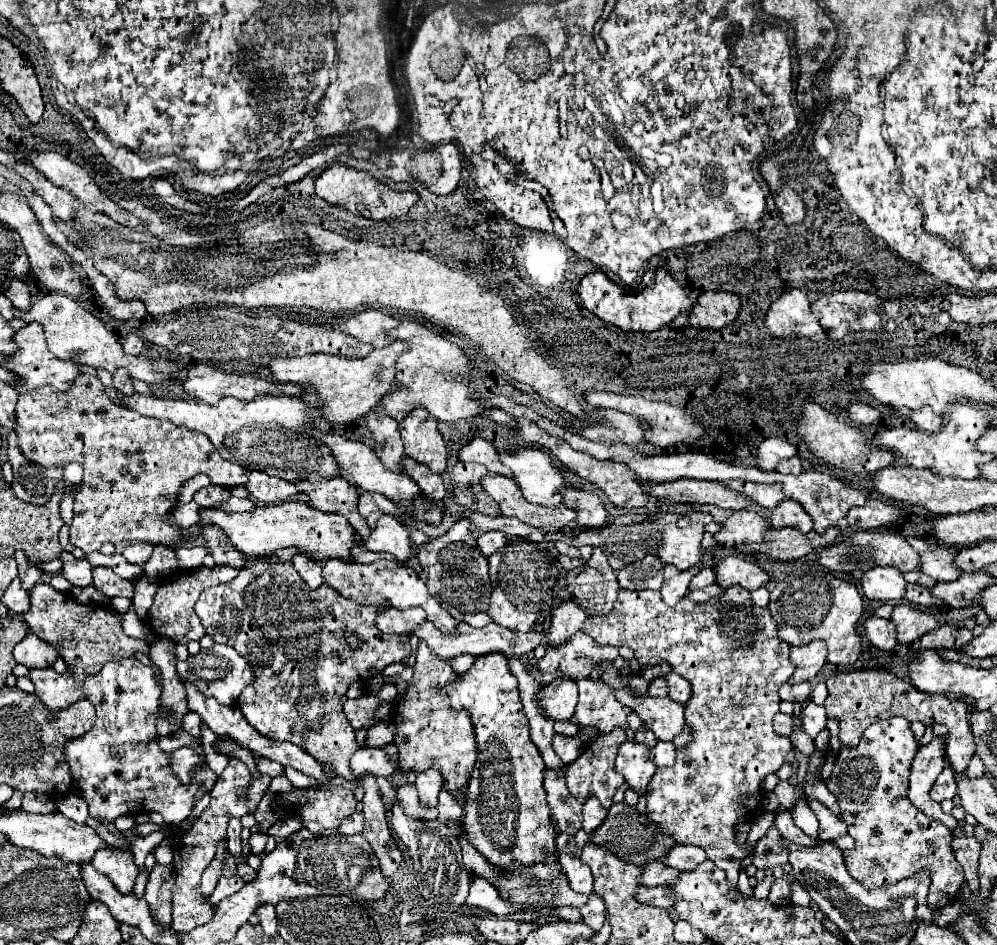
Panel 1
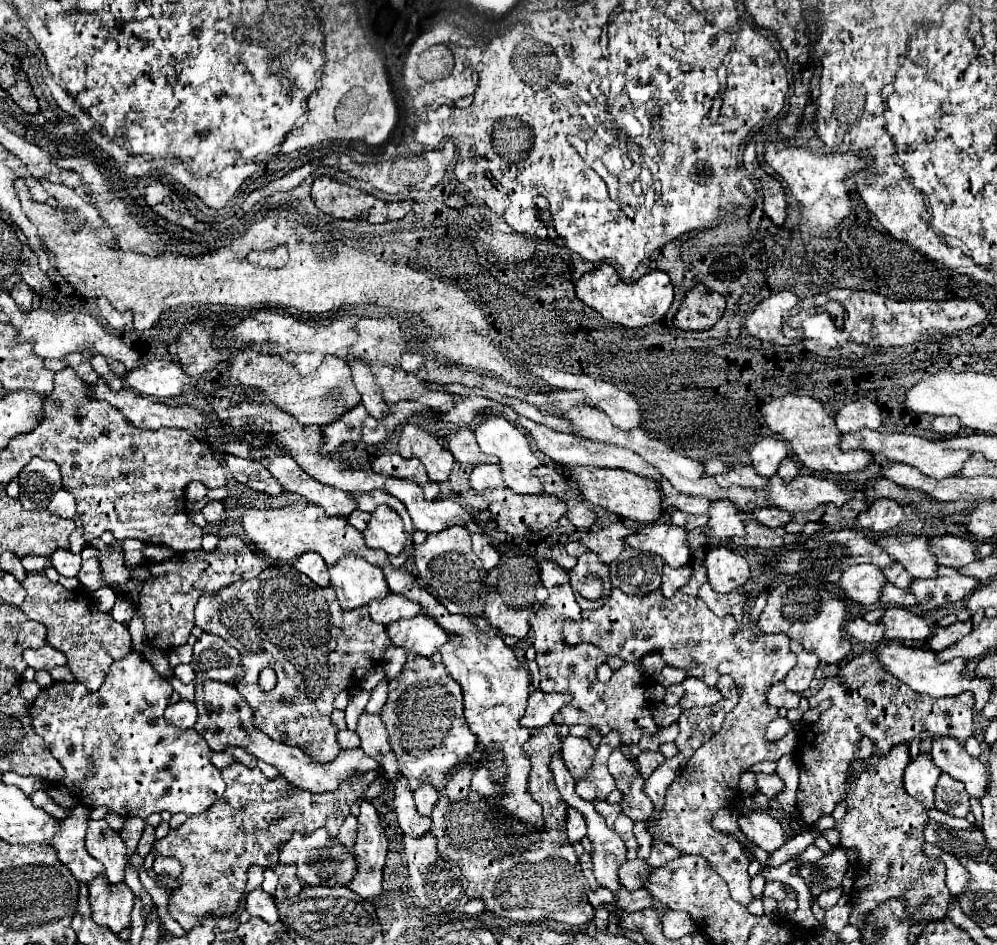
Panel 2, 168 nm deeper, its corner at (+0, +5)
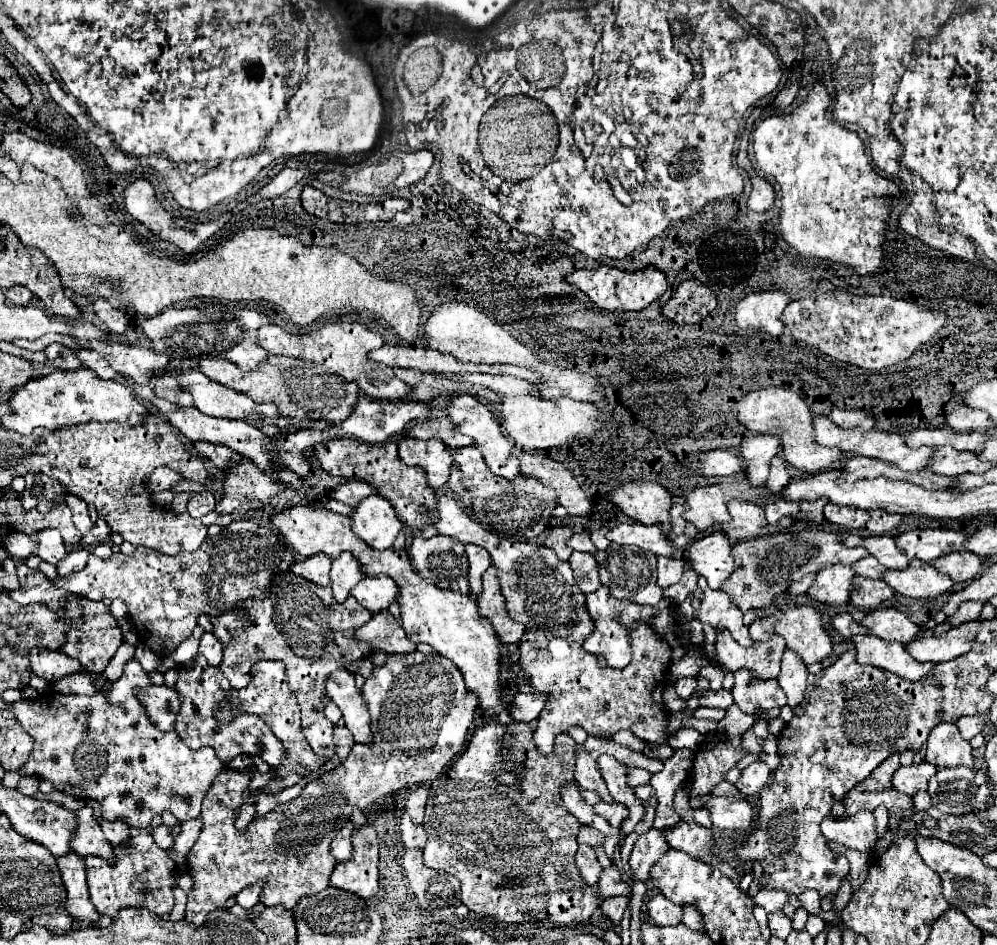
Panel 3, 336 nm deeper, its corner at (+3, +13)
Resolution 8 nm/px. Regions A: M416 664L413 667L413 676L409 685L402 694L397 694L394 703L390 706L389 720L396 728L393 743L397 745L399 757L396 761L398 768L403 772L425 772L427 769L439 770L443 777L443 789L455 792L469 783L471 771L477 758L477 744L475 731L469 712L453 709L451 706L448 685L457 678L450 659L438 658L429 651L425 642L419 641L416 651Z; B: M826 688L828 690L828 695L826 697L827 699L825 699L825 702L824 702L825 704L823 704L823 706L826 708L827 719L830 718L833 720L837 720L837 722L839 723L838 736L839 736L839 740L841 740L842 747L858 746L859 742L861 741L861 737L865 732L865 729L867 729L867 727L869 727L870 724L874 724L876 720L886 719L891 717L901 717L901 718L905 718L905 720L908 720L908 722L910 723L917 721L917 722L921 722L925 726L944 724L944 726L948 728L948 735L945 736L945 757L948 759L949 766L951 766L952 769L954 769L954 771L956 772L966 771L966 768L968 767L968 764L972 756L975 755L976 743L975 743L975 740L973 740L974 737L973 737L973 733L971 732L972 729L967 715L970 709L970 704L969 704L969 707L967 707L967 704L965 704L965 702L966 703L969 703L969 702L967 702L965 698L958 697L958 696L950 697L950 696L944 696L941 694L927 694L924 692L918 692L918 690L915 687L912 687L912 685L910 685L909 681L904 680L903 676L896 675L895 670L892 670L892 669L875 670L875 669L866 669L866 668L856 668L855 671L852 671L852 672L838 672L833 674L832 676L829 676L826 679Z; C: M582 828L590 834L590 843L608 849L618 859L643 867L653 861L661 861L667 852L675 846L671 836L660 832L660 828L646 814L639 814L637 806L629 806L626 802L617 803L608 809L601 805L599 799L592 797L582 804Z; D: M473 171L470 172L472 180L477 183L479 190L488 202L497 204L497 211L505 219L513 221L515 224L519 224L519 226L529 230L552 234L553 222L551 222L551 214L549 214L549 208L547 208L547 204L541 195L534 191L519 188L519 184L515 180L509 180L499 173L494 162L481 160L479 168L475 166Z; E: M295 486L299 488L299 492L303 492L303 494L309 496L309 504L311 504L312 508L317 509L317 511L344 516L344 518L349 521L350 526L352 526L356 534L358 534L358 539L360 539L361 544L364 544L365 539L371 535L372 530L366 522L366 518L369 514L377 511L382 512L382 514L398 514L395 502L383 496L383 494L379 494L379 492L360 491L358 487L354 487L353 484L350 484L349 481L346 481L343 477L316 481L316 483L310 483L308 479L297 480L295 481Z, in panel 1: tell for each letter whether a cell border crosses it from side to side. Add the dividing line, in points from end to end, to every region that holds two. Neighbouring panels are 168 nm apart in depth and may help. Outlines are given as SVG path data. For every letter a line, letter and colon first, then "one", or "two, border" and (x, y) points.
A: one
B: one
C: two, border (608, 809), (602, 823), (591, 835)
D: one
E: two, border (360, 491), (357, 510), (365, 519)

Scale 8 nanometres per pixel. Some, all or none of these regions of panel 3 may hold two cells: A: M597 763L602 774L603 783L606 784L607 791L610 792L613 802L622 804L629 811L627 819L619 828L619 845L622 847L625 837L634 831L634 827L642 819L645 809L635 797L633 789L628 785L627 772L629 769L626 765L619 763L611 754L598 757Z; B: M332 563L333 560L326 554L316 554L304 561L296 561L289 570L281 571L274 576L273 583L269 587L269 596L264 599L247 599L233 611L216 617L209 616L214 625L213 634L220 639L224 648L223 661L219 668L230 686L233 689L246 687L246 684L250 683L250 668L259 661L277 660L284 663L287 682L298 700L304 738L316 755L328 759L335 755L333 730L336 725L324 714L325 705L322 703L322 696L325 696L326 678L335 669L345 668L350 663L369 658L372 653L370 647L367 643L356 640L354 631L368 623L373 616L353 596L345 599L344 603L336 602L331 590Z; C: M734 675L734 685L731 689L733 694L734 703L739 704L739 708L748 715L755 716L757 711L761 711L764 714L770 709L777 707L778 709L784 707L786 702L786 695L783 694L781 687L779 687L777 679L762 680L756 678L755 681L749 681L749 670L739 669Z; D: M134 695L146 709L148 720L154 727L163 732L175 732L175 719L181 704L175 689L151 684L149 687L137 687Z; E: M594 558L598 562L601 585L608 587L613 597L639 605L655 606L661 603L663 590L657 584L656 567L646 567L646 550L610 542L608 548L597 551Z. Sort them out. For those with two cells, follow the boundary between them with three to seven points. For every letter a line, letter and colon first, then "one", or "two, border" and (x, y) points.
A: one
B: two, border (288, 570), (291, 570), (307, 581), (322, 586), (330, 586)
C: one
D: one
E: one

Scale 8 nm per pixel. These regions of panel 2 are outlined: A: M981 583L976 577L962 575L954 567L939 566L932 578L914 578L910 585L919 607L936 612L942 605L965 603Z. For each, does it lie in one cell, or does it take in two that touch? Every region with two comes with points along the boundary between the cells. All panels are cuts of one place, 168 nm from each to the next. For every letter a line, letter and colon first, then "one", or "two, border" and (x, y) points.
A: one

